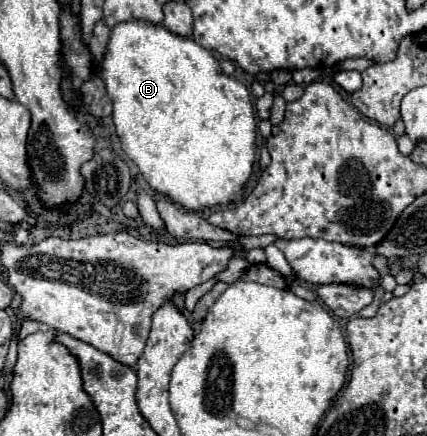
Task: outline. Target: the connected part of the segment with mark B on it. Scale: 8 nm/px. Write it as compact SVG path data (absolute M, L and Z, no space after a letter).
M127 21L119 23L111 29L111 39L107 45L107 53L103 59L103 79L107 85L107 95L113 101L113 123L115 131L119 135L121 147L127 153L127 157L139 167L143 179L157 191L163 193L165 197L173 199L173 203L181 205L187 211L201 211L201 209L211 209L215 205L227 205L243 197L243 187L247 185L253 165L257 161L257 145L255 145L255 133L257 133L257 123L255 123L255 113L253 113L253 103L251 103L251 93L249 89L239 83L237 79L225 75L219 67L219 61L207 51L205 47L199 47L193 39L189 37L179 37L171 31L167 31L163 25L151 25L147 21Z

